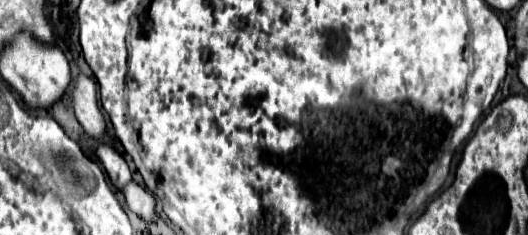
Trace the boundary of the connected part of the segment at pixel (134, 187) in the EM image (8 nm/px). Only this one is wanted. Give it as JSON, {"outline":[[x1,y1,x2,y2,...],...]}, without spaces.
{"outline":[[129,181,121,193,125,195,125,201,127,201,127,207,137,213,141,219,155,219,157,213,155,213,155,199,151,193,147,193,139,183,135,181]]}

